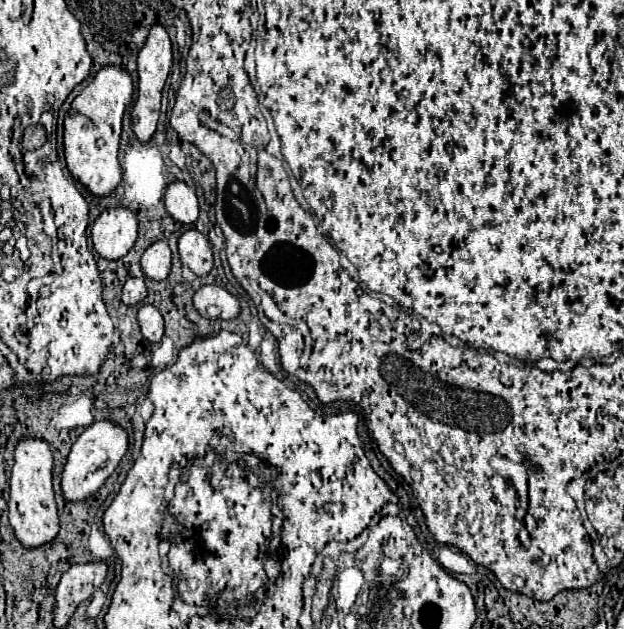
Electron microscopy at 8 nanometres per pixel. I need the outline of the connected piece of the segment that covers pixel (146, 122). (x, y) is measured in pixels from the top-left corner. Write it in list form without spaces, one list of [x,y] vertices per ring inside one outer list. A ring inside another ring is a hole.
[[[155,23],[149,31],[149,37],[143,45],[143,49],[137,55],[137,73],[139,73],[139,85],[137,85],[137,101],[131,111],[131,121],[133,121],[133,131],[141,143],[147,143],[151,135],[155,133],[157,119],[159,119],[159,105],[161,105],[161,91],[165,87],[169,69],[173,63],[173,53],[171,53],[171,39],[165,31],[163,25]]]

